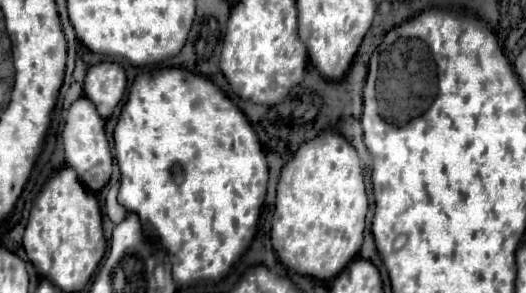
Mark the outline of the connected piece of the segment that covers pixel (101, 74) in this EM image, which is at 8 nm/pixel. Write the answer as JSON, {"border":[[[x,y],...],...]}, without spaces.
{"border":[[[99,64],[87,70],[85,76],[85,96],[93,100],[97,112],[109,118],[113,108],[121,102],[125,94],[127,78],[119,64]]]}

